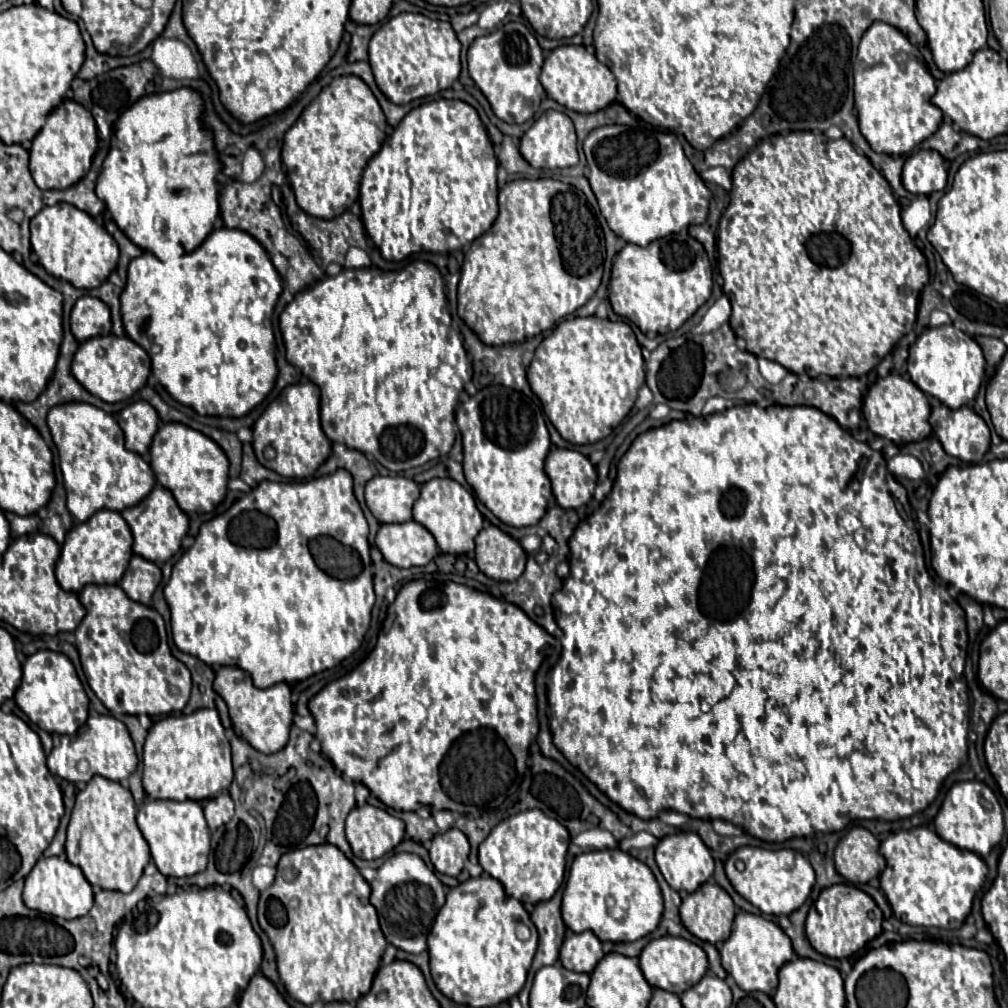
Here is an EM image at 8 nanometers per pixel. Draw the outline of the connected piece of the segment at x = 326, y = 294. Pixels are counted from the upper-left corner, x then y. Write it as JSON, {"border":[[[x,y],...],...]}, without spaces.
{"border":[[[412,261],[398,271],[382,271],[378,267],[366,269],[342,269],[334,277],[324,277],[316,285],[300,291],[294,301],[280,315],[280,331],[286,345],[286,359],[298,367],[312,383],[320,387],[320,421],[321,426],[330,441],[340,441],[350,449],[358,449],[364,455],[372,457],[380,465],[390,471],[404,471],[418,465],[424,465],[440,455],[446,455],[456,439],[454,431],[454,409],[456,409],[460,393],[466,382],[472,379],[472,364],[468,359],[463,339],[459,332],[452,328],[452,318],[446,309],[446,289],[444,279],[436,265],[428,261]]]}

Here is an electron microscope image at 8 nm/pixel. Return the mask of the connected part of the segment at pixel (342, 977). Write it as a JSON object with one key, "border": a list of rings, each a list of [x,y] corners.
{"border":[[[332,843],[282,855],[274,883],[260,893],[258,923],[274,945],[278,973],[292,999],[306,1005],[314,1001],[356,1003],[370,991],[386,939],[368,897],[368,881]]]}

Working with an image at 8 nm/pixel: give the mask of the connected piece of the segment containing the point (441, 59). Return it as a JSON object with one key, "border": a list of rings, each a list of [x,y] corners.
{"border":[[[400,13],[390,17],[372,35],[368,53],[380,91],[398,105],[448,89],[460,75],[460,41],[452,25],[420,13]]]}

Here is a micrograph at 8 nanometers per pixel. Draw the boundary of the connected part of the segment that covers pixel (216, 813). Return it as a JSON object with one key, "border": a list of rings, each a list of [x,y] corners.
{"border":[[[222,793],[214,799],[208,799],[204,801],[204,815],[206,815],[206,821],[208,821],[208,827],[214,831],[218,829],[220,825],[228,823],[234,815],[234,801],[228,793]]]}

